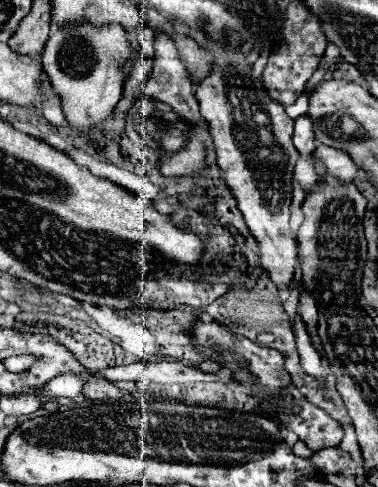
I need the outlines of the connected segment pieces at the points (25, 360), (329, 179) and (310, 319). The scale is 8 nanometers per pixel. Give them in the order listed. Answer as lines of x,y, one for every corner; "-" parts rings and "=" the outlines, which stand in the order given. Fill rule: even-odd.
20,355
20,357
8,357
4,359
4,367
12,373
22,373
28,371
28,367
32,367
36,363
36,357
32,355
=
318,145
310,157
314,161
320,161
326,167
326,182
333,187
352,182
358,171
358,167
350,159
350,155
340,149
334,149
334,147
=
300,289
300,301
302,301
302,311
300,317
308,325
308,329
316,335
316,303
310,295
304,295
304,289

